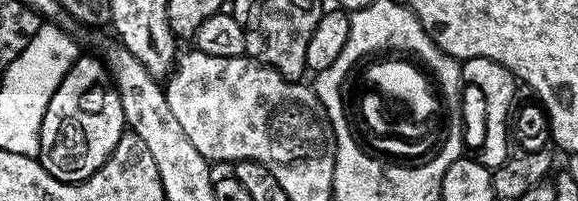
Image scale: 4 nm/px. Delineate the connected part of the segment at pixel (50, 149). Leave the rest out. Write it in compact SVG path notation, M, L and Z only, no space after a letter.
M80 56L68 69L68 74L62 80L62 84L58 84L46 108L46 116L42 116L38 157L42 168L46 168L46 172L50 172L50 176L54 176L59 182L81 182L104 167L104 162L112 155L118 140L125 132L126 123L122 104L118 100L118 92L112 85L103 61L99 57Z

